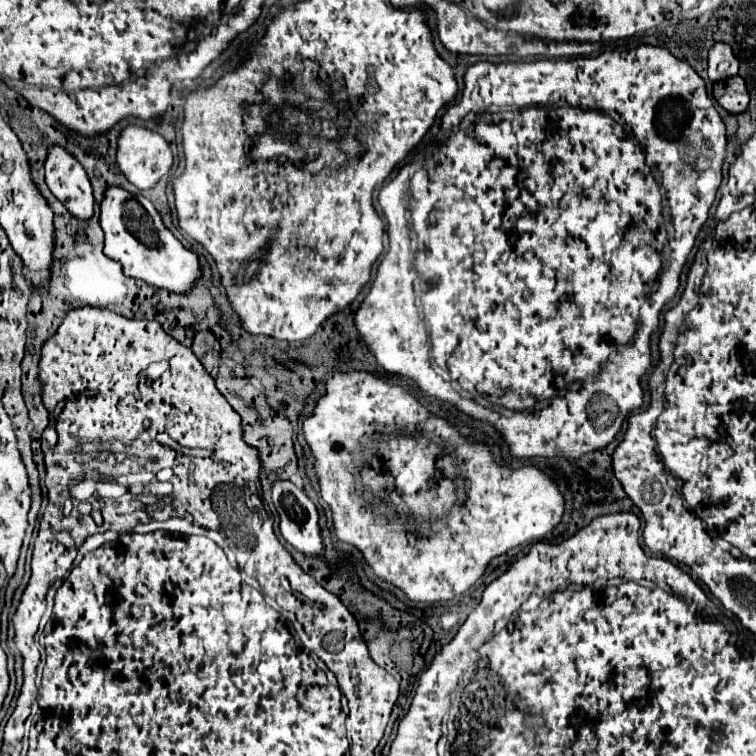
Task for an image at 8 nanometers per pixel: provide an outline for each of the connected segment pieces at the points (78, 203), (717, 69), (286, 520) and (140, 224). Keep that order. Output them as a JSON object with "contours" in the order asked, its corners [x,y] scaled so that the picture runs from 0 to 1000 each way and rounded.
{"contours":[[[[67,192],[60,210],[60,239],[67,255],[102,290],[123,287],[123,253],[110,218],[86,194]]],[[[946,57],[938,65],[938,104],[954,107],[962,102],[975,99],[978,83],[962,57]]],[[[374,634],[374,636],[364,636],[358,644],[358,657],[361,657],[361,668],[369,676],[369,700],[372,708],[380,713],[380,718],[385,718],[390,726],[396,726],[403,734],[425,734],[427,729],[427,718],[425,718],[425,700],[422,700],[422,681],[417,668],[411,665],[411,660],[401,652],[401,647],[396,647],[390,639]]],[[[144,247],[134,266],[131,290],[139,306],[139,337],[157,345],[168,366],[189,369],[197,377],[242,388],[266,364],[261,337],[255,332],[247,332],[231,316],[194,261],[176,258],[163,247]]]]}

